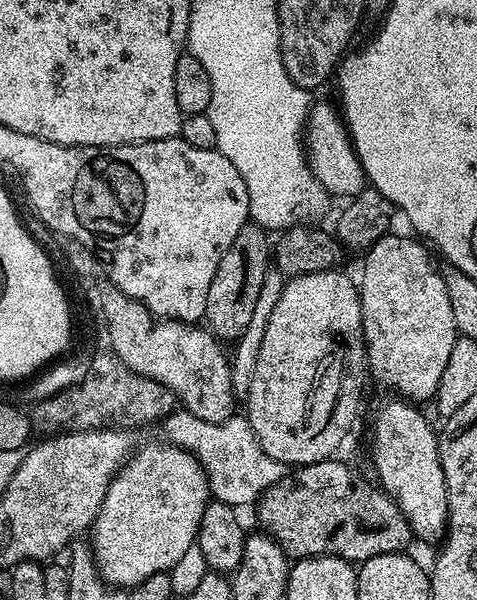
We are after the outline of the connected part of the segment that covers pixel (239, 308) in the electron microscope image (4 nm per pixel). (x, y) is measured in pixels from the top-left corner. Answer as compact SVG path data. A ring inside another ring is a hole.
M245 224L239 230L235 242L231 242L227 254L223 254L223 262L219 262L215 278L211 278L211 290L207 290L207 310L203 320L208 331L222 342L236 342L250 325L259 290L263 288L264 276L271 264L271 248L270 245L269 248L265 245L265 236L266 229L260 224Z

